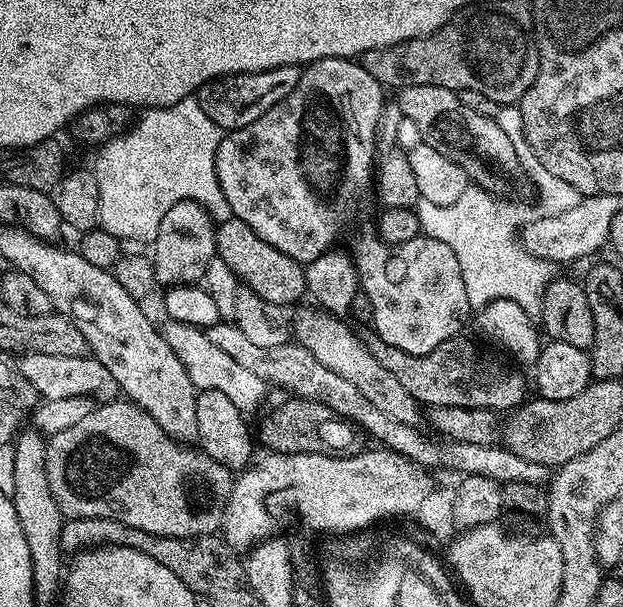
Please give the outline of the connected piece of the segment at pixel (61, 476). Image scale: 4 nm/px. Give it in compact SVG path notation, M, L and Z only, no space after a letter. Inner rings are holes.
M127 399L93 407L82 422L47 437L46 443L50 494L66 518L113 520L166 538L211 536L224 527L233 469L170 438L146 410Z

